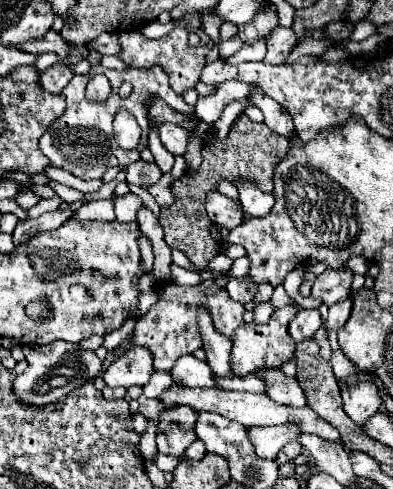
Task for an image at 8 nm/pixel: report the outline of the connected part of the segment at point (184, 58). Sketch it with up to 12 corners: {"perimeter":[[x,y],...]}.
{"perimeter":[[139,30],[119,32],[119,58],[129,68],[159,64],[175,94],[195,88],[207,48],[189,32],[159,40]]}

